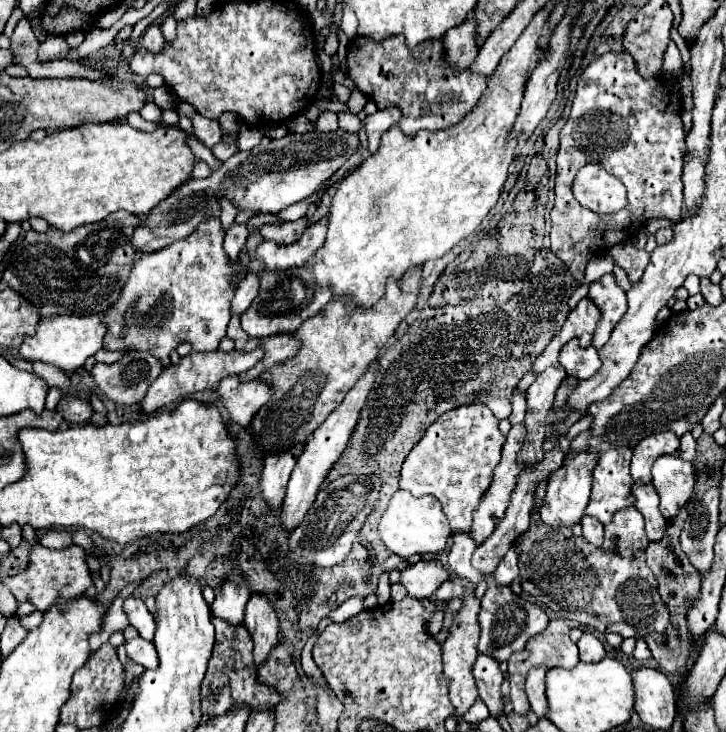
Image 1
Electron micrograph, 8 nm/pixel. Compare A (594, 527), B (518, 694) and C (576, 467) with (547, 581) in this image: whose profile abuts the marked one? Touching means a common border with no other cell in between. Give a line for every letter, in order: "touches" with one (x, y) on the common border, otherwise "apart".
A: touches (593, 543)
B: touches (561, 618)
C: touches (555, 528)

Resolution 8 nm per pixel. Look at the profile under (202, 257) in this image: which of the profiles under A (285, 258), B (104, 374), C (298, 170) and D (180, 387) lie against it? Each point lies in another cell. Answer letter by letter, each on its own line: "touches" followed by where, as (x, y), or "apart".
A: apart
B: touches (148, 353)
C: touches (179, 240)
D: touches (204, 351)

